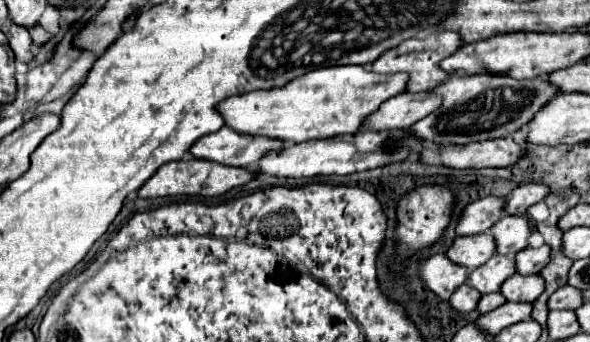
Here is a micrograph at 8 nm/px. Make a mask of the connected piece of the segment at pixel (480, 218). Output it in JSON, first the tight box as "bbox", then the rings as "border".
{"bbox":[457,197,505,235],"border":[[[483,197],[479,201],[473,201],[465,207],[459,223],[457,223],[457,235],[477,235],[483,231],[489,231],[497,219],[503,217],[505,211],[505,197]]]}

